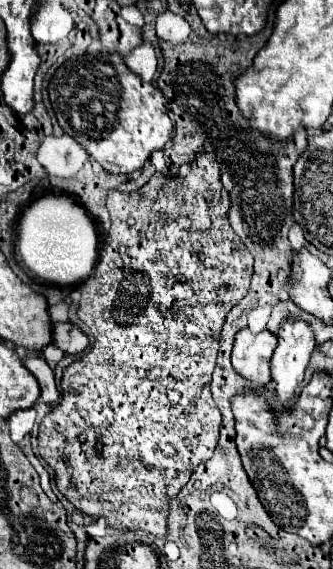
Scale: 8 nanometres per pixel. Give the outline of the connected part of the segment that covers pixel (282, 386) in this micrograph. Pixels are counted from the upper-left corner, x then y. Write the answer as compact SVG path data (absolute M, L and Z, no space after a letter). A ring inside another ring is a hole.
M289 319L289 323L283 323L281 331L277 331L277 339L279 343L271 357L271 379L273 395L285 407L303 381L309 357L317 341L307 323L301 323L297 319Z

